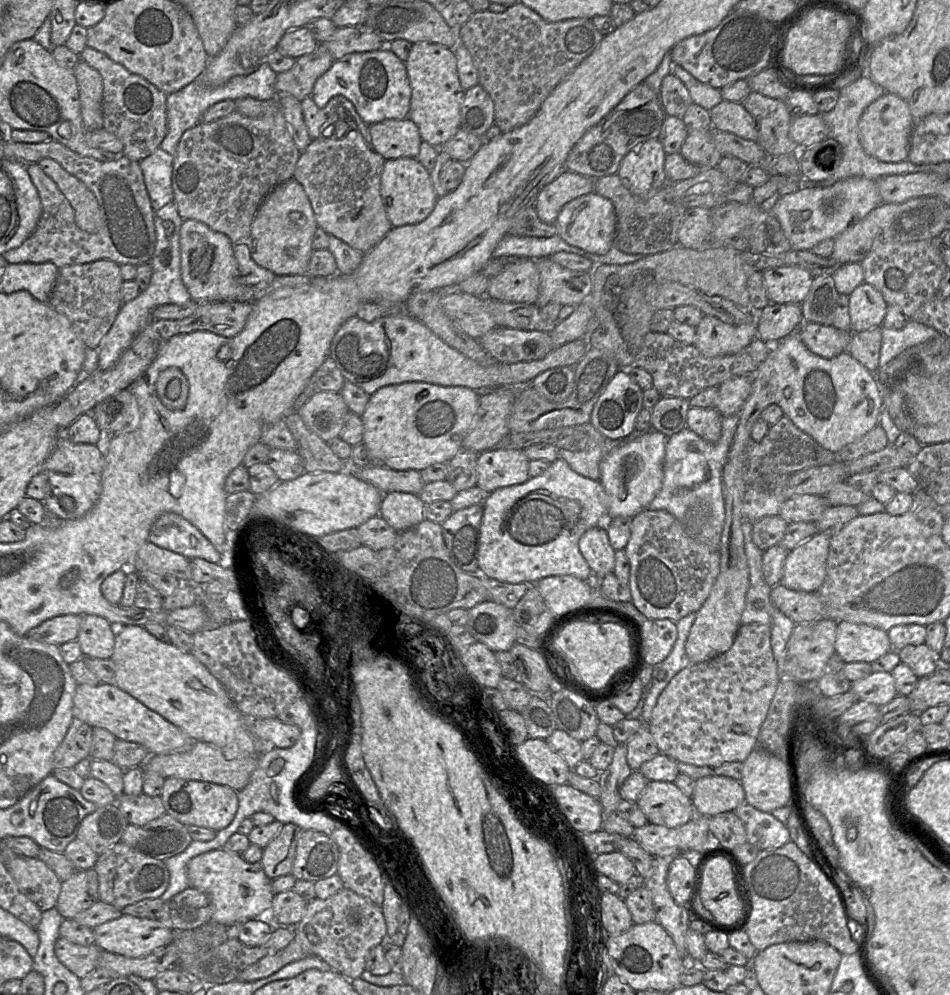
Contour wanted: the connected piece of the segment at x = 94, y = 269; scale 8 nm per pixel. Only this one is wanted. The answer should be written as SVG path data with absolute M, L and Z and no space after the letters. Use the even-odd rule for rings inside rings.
M110 260L60 268L48 303L58 313L67 317L71 327L86 347L96 349L114 323L122 306L120 266Z

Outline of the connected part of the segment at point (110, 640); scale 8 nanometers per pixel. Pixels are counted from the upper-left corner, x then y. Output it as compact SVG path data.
M97 615L81 616L77 641L84 657L110 659L115 645L116 627Z

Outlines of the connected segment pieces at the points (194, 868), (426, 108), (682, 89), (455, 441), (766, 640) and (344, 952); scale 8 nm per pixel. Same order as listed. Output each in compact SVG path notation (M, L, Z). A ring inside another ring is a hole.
M221 848L192 858L187 864L187 876L190 887L208 896L213 922L237 927L248 920L264 918L270 912L275 893L261 861L249 863L241 854Z
M417 42L412 44L405 65L411 86L408 118L417 126L422 141L439 148L460 129L461 108L466 91L459 81L453 49L434 43Z
M668 74L662 81L660 102L667 116L678 118L682 118L693 103L684 83L673 74Z
M417 381L384 386L370 395L360 416L362 442L375 463L393 470L421 471L435 463L447 463L462 449L462 441L475 422L479 397L463 386Z
M742 624L729 650L679 671L660 694L648 728L660 751L677 762L717 767L741 762L757 747L757 737L779 683L779 668L771 648L771 626Z
M345 887L326 899L316 897L307 903L304 917L295 926L294 939L307 955L319 956L345 978L359 978L369 950L386 940L382 906Z

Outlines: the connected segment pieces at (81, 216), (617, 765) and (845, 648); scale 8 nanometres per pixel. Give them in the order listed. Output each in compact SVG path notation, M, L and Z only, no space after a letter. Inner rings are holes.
M43 158L38 165L57 184L70 202L78 228L87 233L98 232L101 228L101 211L94 194L84 183L66 172L55 160Z
M618 744L614 749L611 764L598 774L600 785L599 801L603 808L603 822L611 813L616 813L616 808L622 801L620 788L628 776L632 773L627 763L626 744Z
M837 622L835 651L845 663L871 663L892 650L886 631L866 624Z

